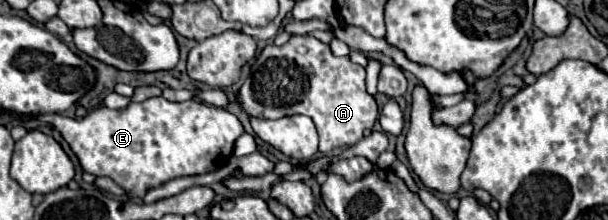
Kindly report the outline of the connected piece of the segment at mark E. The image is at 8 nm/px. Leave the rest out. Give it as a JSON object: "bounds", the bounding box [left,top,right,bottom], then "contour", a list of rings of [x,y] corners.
{"bounds":[39,98,243,198],"contour":[[[149,98],[141,104],[131,102],[121,110],[97,108],[79,120],[61,114],[41,114],[39,120],[55,124],[85,172],[109,176],[137,198],[167,180],[219,170],[233,154],[235,140],[243,134],[237,116],[197,100],[167,102],[165,98]]]}

